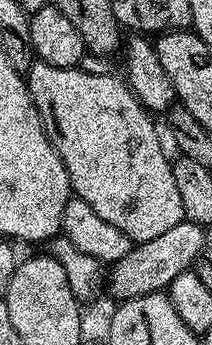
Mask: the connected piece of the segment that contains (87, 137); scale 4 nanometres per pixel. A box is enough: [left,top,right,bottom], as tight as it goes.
[26,60,184,244]

